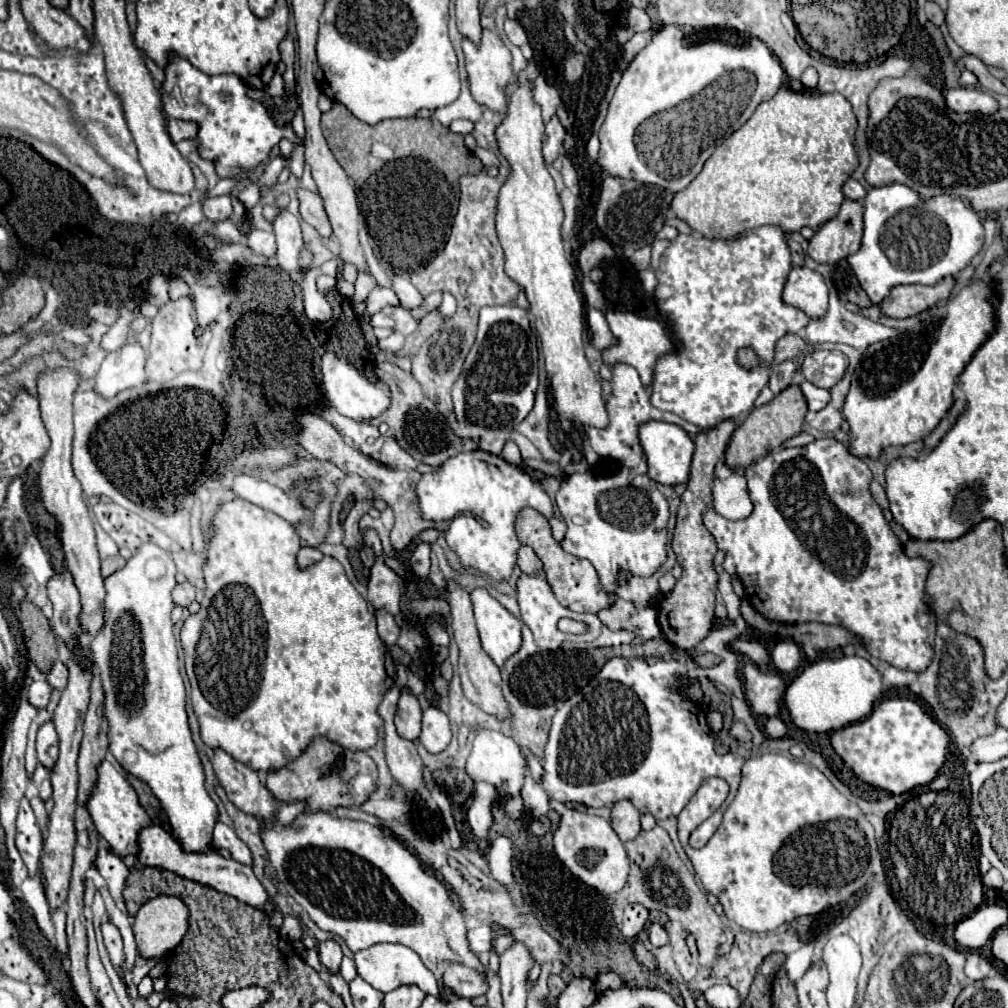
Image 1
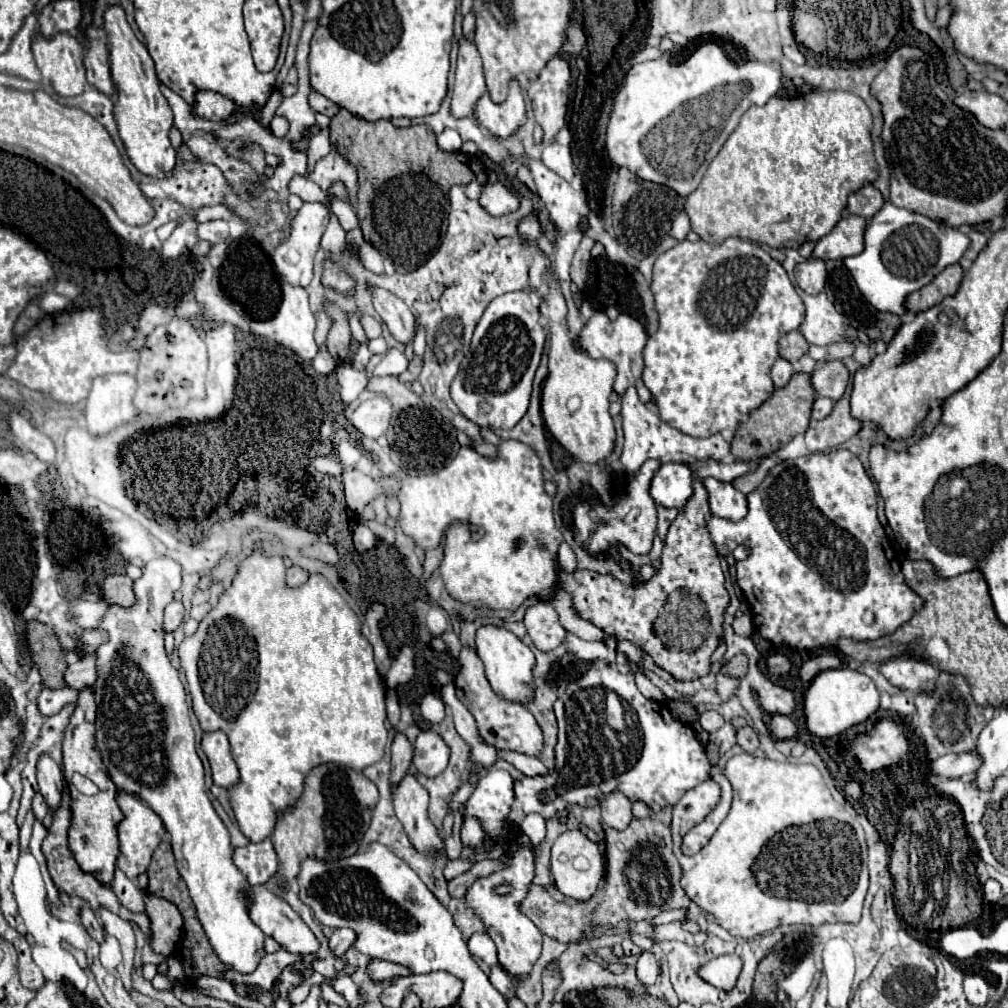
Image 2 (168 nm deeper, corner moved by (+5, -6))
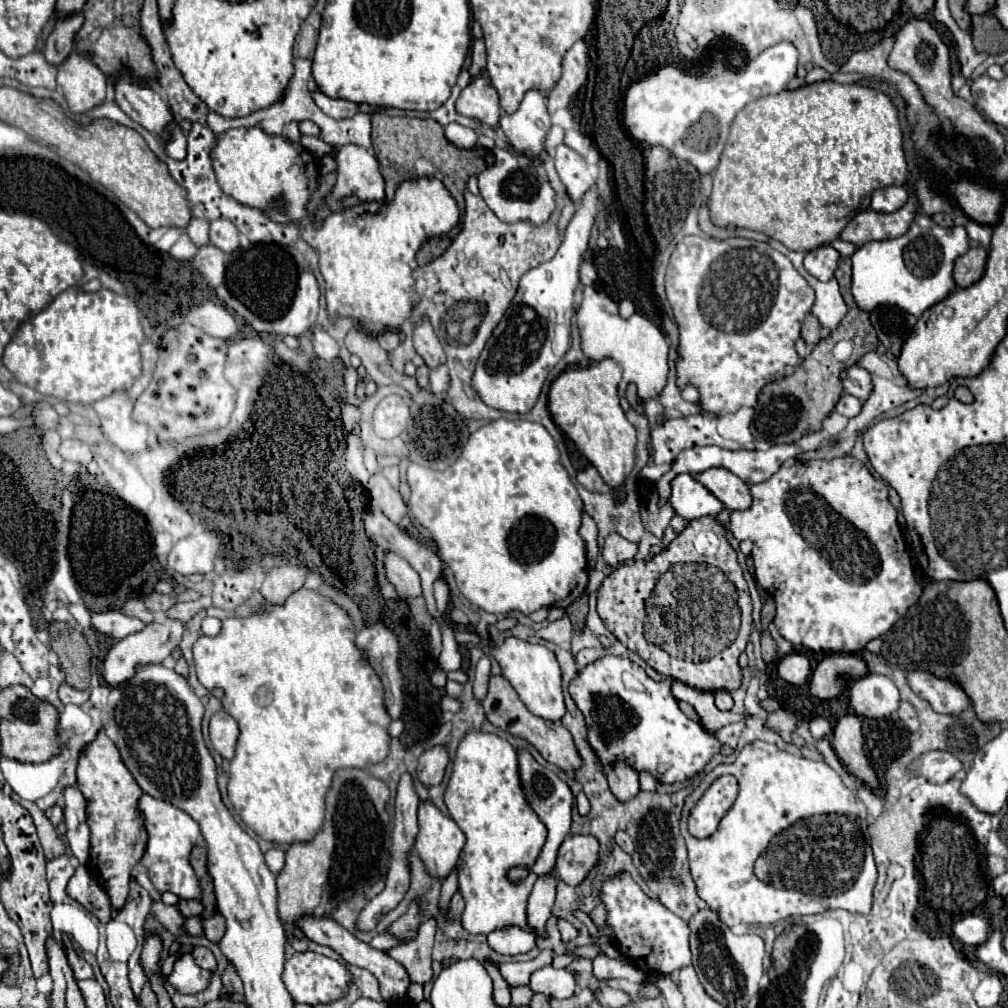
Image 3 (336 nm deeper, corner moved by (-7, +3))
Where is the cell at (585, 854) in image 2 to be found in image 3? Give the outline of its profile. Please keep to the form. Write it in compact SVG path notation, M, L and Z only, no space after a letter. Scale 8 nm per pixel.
M567 836L559 848L555 872L559 880L569 886L577 886L597 866L599 842L595 836Z

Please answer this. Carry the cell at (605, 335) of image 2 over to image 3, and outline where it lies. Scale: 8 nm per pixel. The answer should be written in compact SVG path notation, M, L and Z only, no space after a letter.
M585 286L583 304L577 310L577 326L581 334L581 350L587 358L599 360L609 356L621 364L623 368L621 386L627 386L633 382L643 402L657 398L661 394L669 374L669 362L667 362L669 344L663 332L653 322L649 322L641 314L633 314L631 318L623 320L617 312L617 304L611 298L607 298L601 292L595 292L593 286Z

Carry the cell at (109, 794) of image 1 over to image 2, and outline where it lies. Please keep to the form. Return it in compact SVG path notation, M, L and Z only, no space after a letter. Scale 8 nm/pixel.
M119 791L117 801L119 801L119 807L121 807L123 815L125 815L125 819L119 825L119 851L121 853L119 853L119 859L117 859L117 867L127 877L131 877L131 881L135 881L141 873L147 873L153 851L161 843L161 833L165 831L165 825L163 825L161 817L153 809L143 805L141 799L137 799L135 795L131 795L127 791Z

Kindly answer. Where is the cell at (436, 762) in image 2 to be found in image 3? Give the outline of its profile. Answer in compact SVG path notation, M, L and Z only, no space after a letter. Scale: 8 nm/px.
M433 746L427 748L421 758L419 758L419 766L417 766L417 776L425 786L435 786L443 780L445 768L449 764L449 750L447 746Z

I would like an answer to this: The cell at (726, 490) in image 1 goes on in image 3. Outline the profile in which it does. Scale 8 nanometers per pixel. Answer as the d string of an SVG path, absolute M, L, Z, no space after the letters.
M709 468L695 476L727 510L747 510L753 502L749 486L727 468Z

